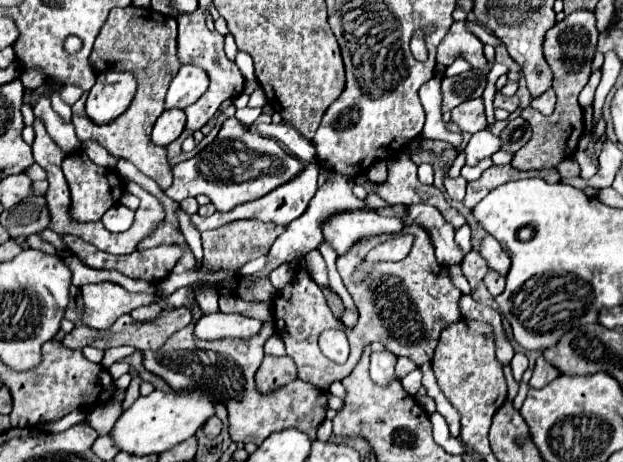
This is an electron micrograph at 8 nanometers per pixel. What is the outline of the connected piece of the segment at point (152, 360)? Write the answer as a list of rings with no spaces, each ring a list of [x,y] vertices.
[[[272,320],[264,322],[264,328],[258,336],[248,340],[196,340],[192,336],[192,324],[186,330],[174,332],[164,348],[156,352],[144,352],[144,366],[162,376],[174,390],[204,390],[216,402],[224,402],[228,410],[230,422],[230,438],[234,442],[254,442],[260,446],[264,438],[272,432],[280,432],[284,428],[296,428],[306,432],[312,440],[316,438],[318,426],[324,422],[328,412],[328,396],[330,390],[318,388],[304,380],[294,380],[274,392],[262,394],[258,392],[255,382],[255,371],[264,357],[264,344],[274,333]]]

